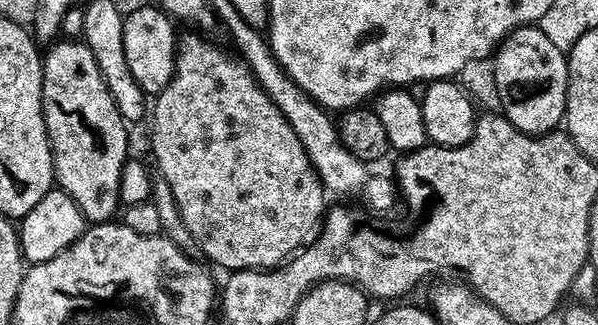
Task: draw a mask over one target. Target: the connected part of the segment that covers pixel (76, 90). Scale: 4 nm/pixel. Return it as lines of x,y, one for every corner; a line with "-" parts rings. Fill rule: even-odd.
84,42
61,43
54,43
43,60
43,102
49,145
53,148
53,175
60,191
75,201
90,225
108,224
123,204
120,186
124,166
131,156
130,129
107,90
95,54

